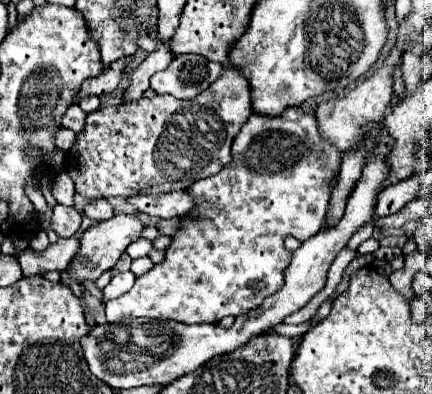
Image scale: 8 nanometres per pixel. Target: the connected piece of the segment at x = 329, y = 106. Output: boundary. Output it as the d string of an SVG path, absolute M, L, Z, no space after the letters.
M393 46L391 52L387 54L387 58L383 60L383 66L379 66L369 78L365 78L361 84L357 84L355 88L333 96L327 102L321 102L317 106L317 122L319 122L319 130L325 138L329 138L341 152L347 152L347 148L353 148L355 142L361 136L361 126L365 122L375 122L381 120L385 116L385 110L391 104L391 96L393 96L393 72L397 68L397 64L401 62L403 50Z

